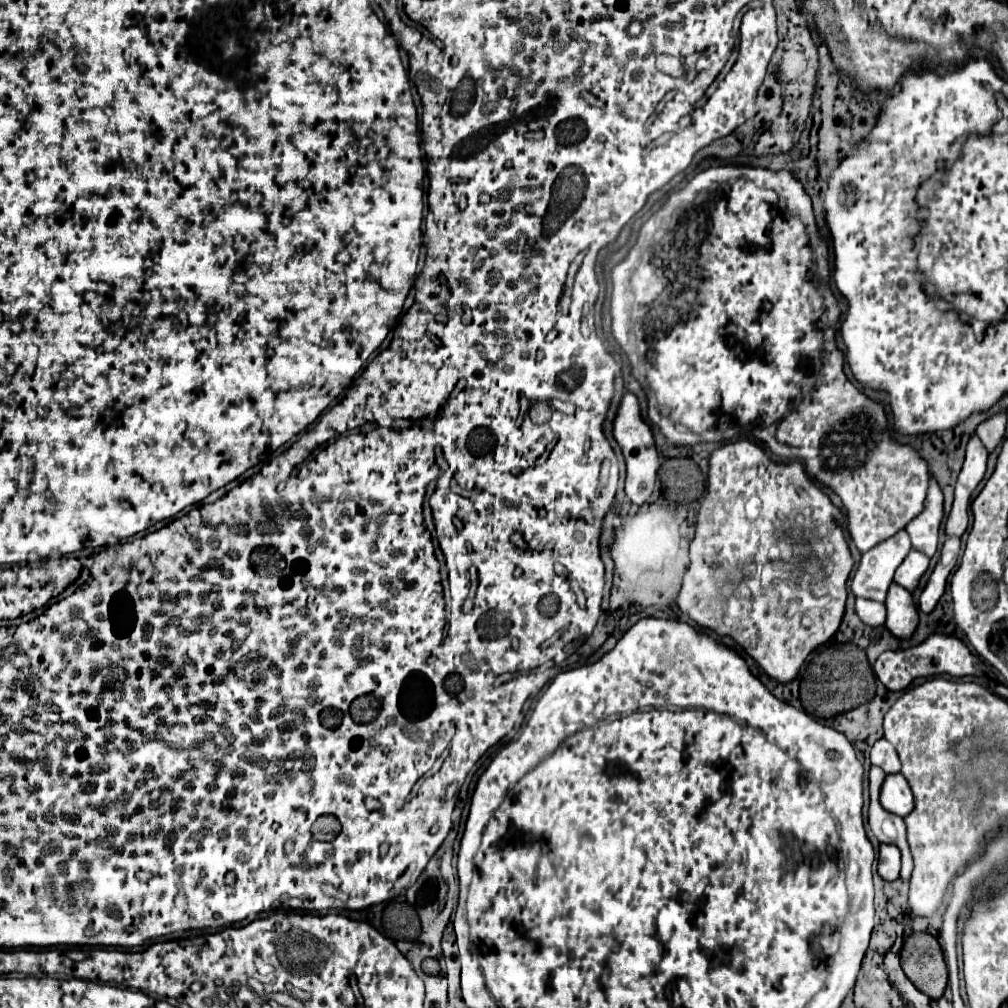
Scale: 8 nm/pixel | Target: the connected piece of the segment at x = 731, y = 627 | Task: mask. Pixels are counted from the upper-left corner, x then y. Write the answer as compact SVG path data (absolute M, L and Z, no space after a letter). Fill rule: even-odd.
M740 439L736 443L728 443L722 445L718 449L714 449L714 453L710 455L708 461L708 483L706 483L706 493L700 499L700 511L696 517L696 533L689 548L689 566L684 581L682 581L682 589L680 595L676 599L676 605L680 607L680 611L684 615L688 615L694 623L698 623L700 627L706 627L710 631L714 631L720 637L730 637L734 639L760 667L762 671L776 679L778 683L786 685L790 681L794 681L800 673L800 667L806 663L806 659L810 657L810 653L814 653L818 647L830 643L834 639L834 635L840 629L844 611L846 611L846 597L848 597L848 589L846 589L846 581L848 575L854 567L854 559L846 541L846 529L844 529L844 513L830 501L830 497L818 487L818 483L806 473L804 465L800 461L792 461L792 463L782 463L782 461L774 461L758 443L752 443L748 439ZM765 565L772 565L772 581L768 587L762 585L760 575Z

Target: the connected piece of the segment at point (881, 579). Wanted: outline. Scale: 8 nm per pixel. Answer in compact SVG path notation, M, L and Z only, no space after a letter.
M904 531L890 537L890 541L884 541L884 545L876 545L876 549L862 553L858 569L852 577L852 593L862 599L884 603L888 587L894 581L894 573L910 549L910 537Z

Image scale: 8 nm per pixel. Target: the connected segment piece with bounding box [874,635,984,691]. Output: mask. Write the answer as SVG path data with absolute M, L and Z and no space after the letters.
M930 635L918 647L910 647L904 651L886 651L874 663L876 677L890 691L904 691L914 679L932 677L932 675L952 675L952 677L982 677L982 659L974 657L970 649L956 639L954 635Z

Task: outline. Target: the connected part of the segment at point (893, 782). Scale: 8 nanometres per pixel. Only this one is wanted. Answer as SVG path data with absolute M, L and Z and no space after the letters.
M888 775L884 781L884 789L880 793L880 803L890 813L906 817L914 809L914 795L904 775Z

